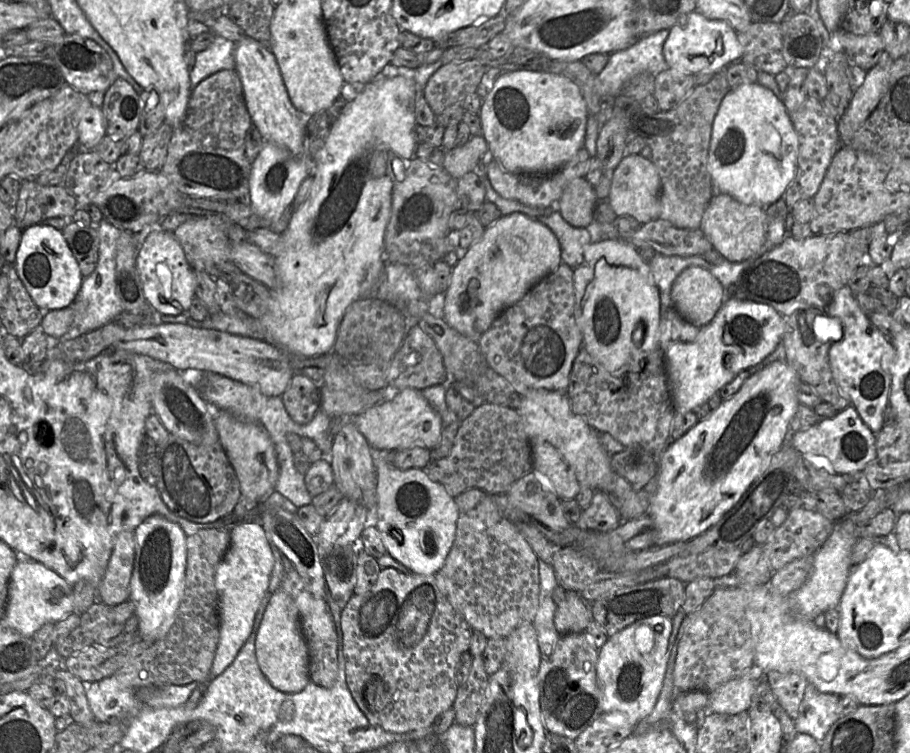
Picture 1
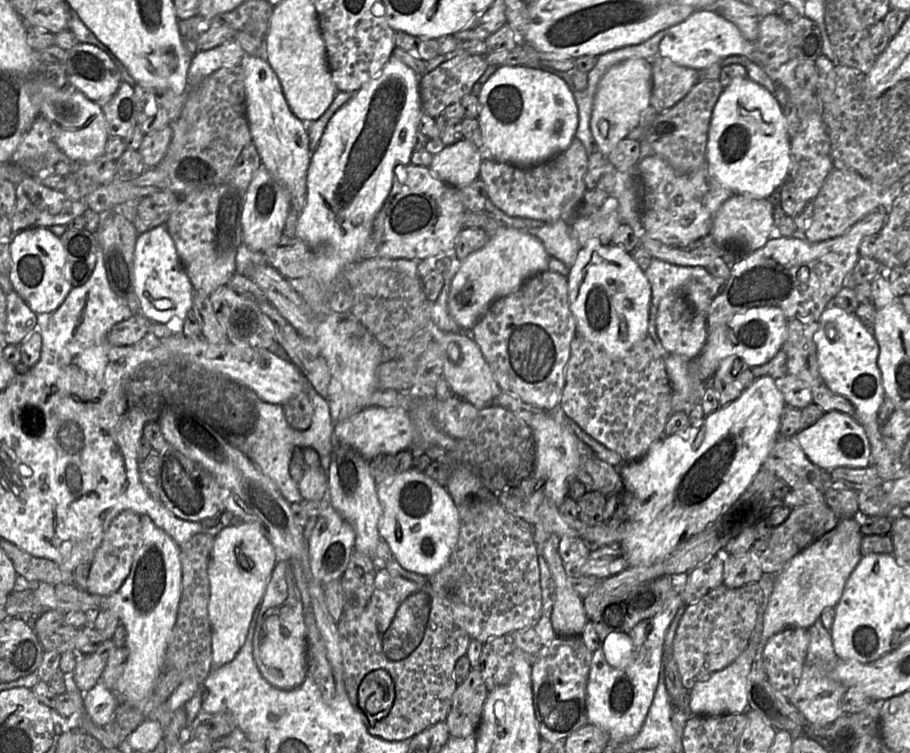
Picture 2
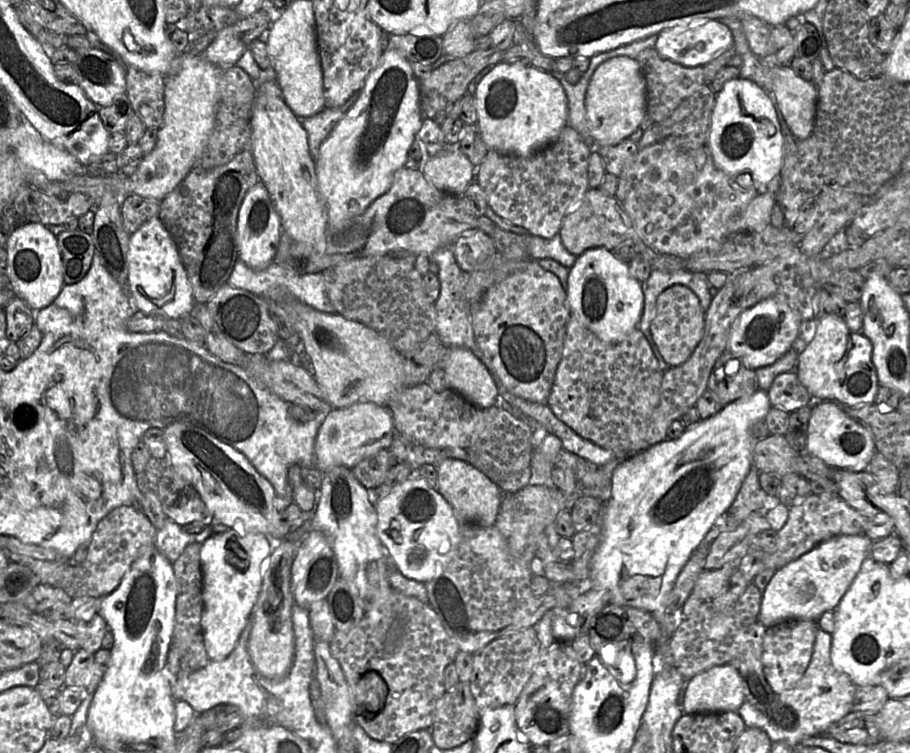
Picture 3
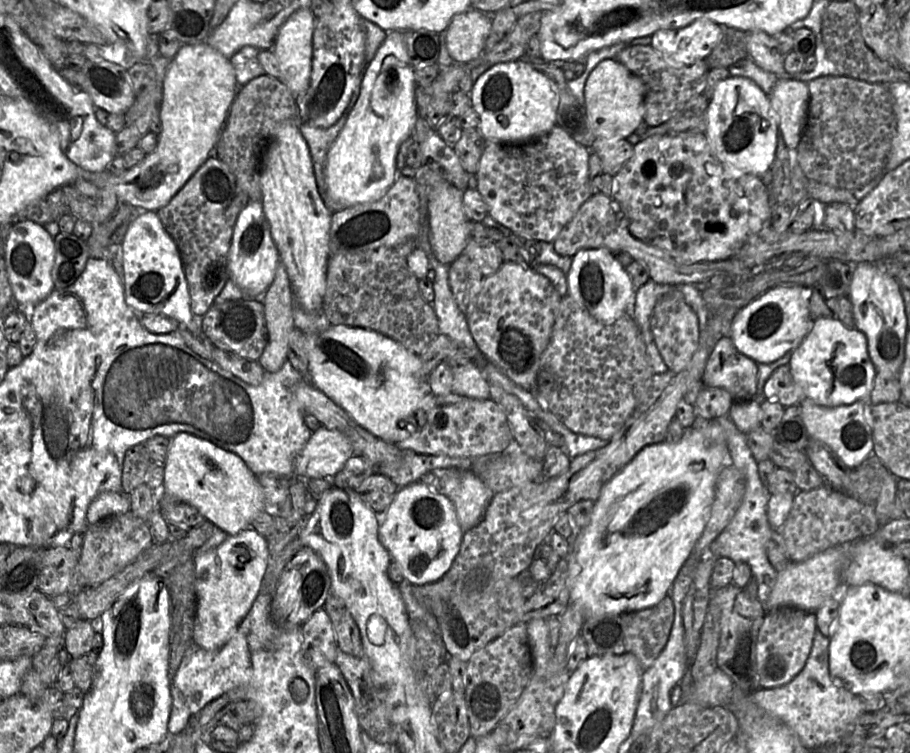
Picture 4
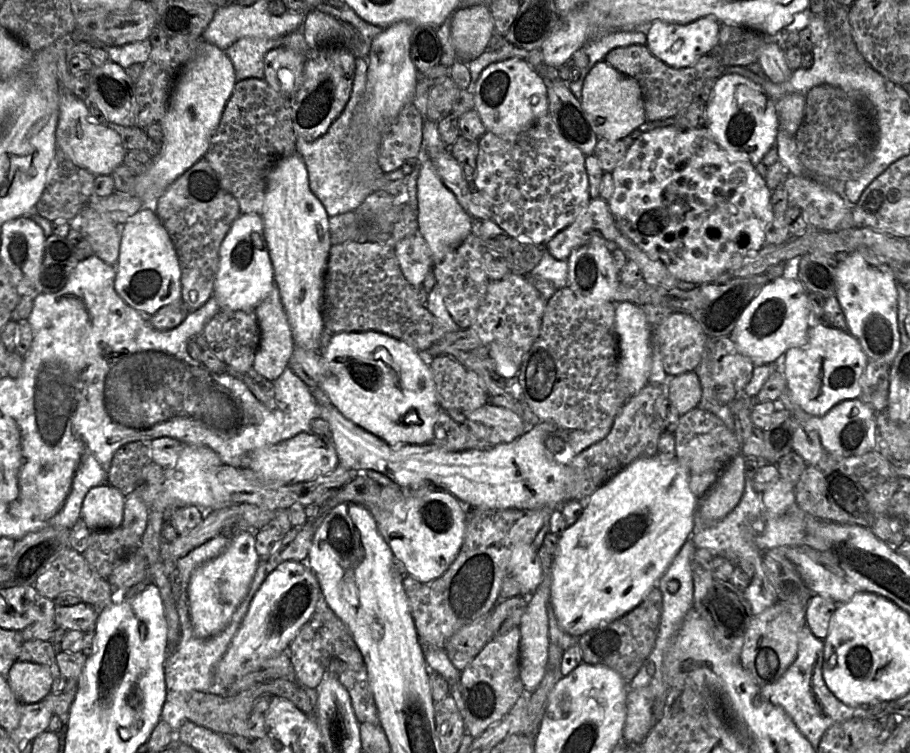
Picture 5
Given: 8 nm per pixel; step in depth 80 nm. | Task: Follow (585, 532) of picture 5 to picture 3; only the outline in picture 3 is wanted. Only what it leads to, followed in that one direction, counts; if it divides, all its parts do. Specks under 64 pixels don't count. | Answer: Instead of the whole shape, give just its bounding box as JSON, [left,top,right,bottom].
[588,390,772,611]

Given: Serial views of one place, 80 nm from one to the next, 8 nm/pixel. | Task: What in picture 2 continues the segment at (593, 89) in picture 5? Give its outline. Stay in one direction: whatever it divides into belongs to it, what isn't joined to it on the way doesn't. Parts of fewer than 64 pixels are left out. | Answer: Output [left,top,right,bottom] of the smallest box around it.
[590,58,652,157]

